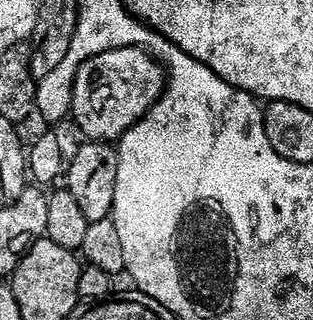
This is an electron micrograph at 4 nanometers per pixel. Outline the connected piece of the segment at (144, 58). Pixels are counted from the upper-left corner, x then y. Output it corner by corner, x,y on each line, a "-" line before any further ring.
120,48
86,57
77,72
73,90
72,119
76,120
85,138
96,143
114,143
125,136
127,130
146,116
165,92
167,72
164,65
150,56
146,49

